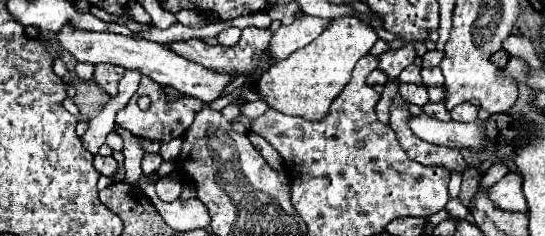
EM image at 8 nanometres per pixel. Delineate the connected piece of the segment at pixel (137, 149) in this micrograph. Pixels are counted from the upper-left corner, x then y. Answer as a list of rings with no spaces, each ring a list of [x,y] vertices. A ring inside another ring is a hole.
[[[116,126],[118,134],[122,136],[124,140],[124,168],[126,168],[126,182],[128,184],[136,184],[140,180],[140,176],[144,174],[142,168],[140,168],[140,160],[144,156],[144,146],[142,146],[142,140],[138,136],[132,136],[126,128],[120,128]]]

